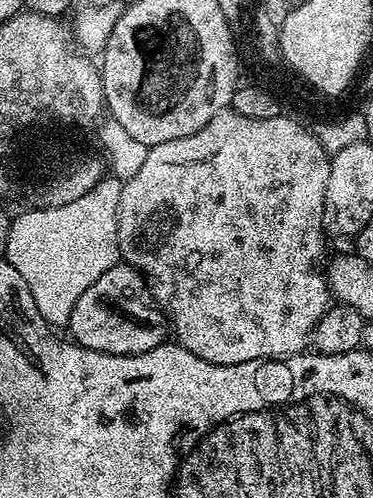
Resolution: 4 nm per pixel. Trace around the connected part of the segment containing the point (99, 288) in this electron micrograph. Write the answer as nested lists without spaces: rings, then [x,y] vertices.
[[[117,264],[105,272],[85,292],[81,292],[81,300],[73,304],[73,312],[69,323],[70,337],[78,346],[84,346],[90,350],[100,350],[106,354],[140,354],[157,348],[168,337],[169,326],[165,321],[165,315],[151,289],[147,287],[147,280],[133,266]]]

